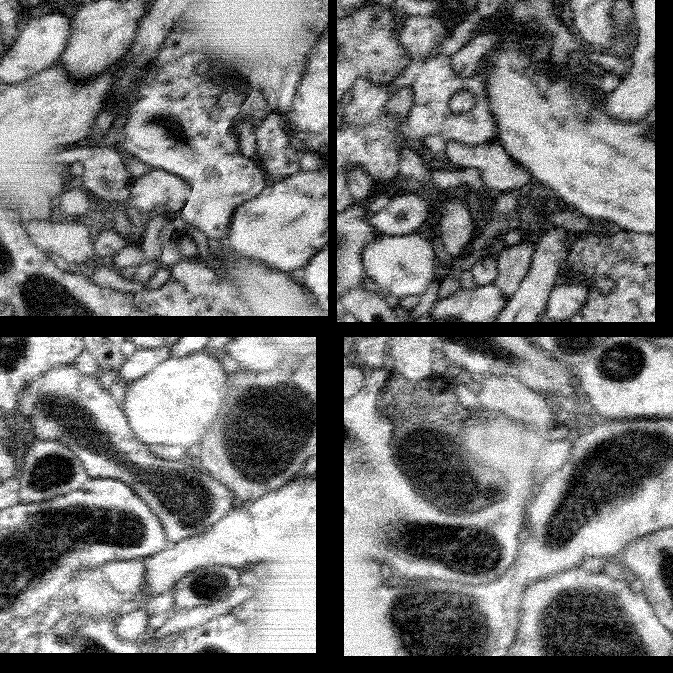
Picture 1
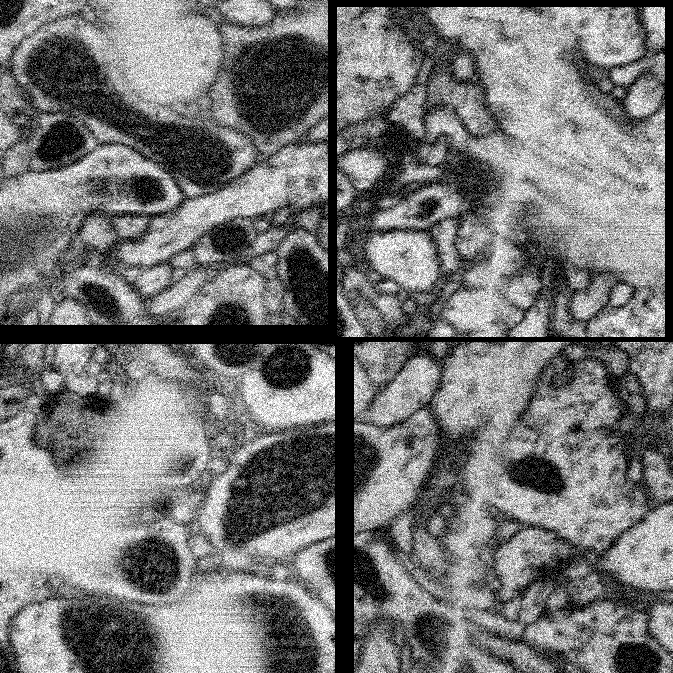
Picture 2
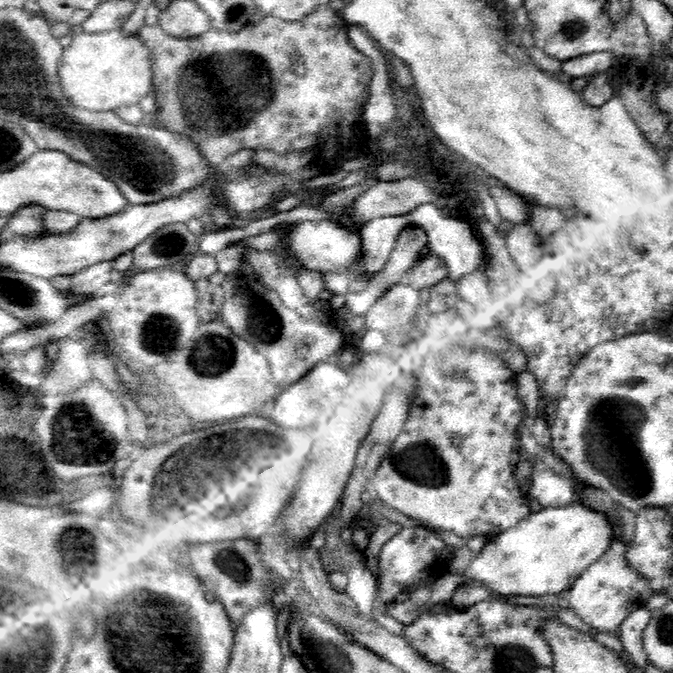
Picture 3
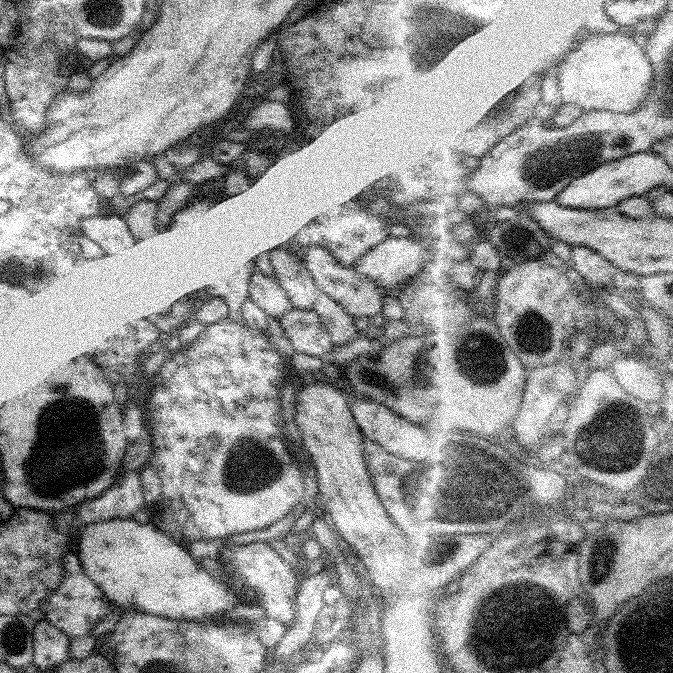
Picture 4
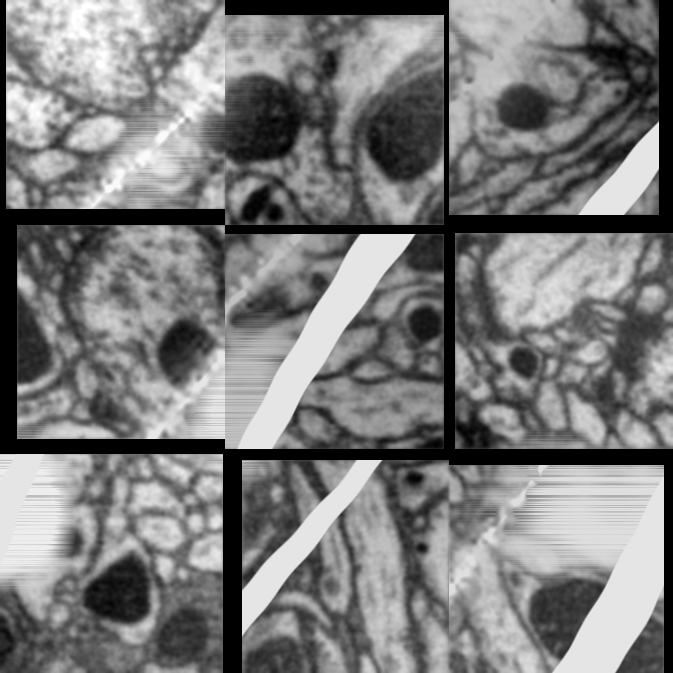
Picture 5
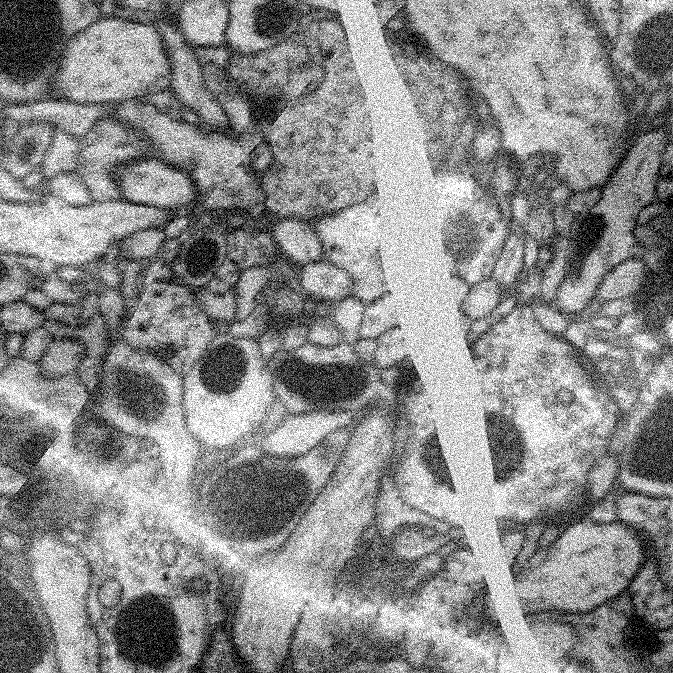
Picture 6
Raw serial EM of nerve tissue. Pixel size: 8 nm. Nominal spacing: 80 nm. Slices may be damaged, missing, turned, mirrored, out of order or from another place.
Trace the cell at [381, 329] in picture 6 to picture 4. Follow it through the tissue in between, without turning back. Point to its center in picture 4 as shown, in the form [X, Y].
[290, 271]

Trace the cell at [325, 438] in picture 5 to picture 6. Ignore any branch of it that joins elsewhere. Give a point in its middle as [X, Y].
[139, 245]

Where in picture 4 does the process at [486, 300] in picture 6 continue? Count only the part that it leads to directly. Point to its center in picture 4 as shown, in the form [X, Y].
[265, 290]

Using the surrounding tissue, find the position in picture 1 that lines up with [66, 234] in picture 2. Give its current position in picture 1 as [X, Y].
[55, 570]

